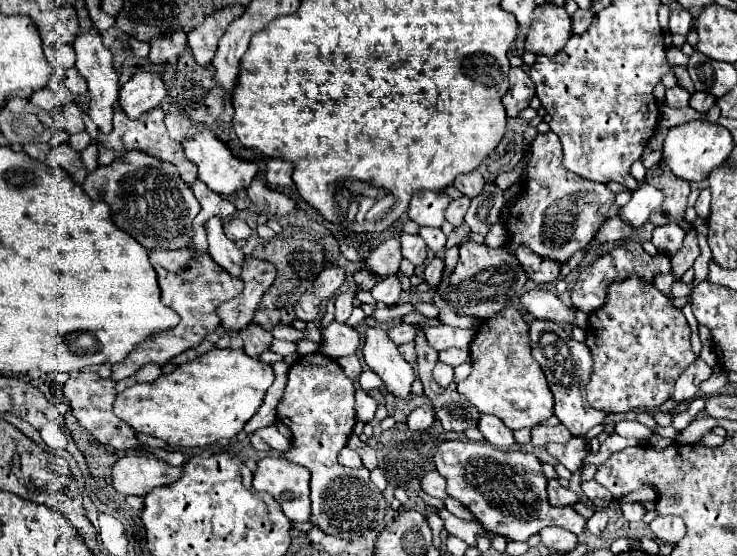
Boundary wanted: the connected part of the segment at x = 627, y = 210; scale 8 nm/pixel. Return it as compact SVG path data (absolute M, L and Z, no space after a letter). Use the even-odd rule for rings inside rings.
M642 183L634 193L628 205L622 207L620 217L628 221L632 227L640 227L648 221L648 217L662 205L664 193L648 183Z

